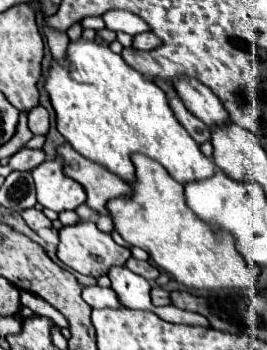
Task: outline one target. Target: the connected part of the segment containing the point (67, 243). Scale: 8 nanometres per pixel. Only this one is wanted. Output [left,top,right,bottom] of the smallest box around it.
[57,221,131,279]

